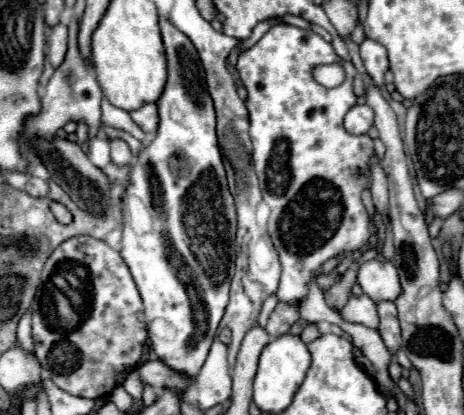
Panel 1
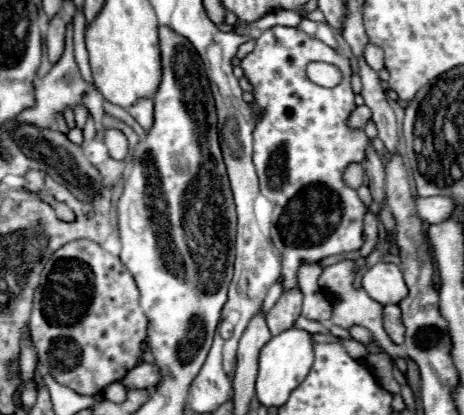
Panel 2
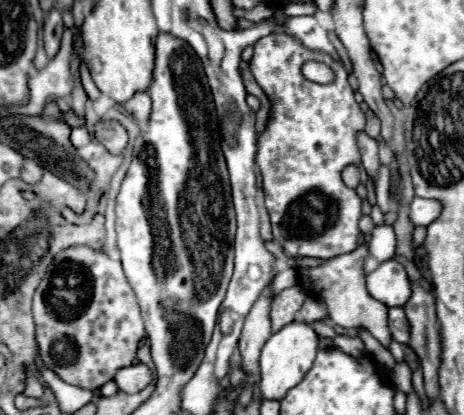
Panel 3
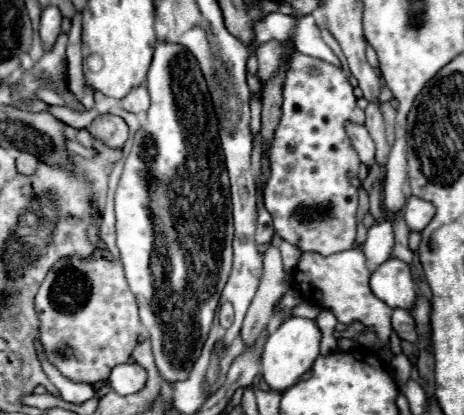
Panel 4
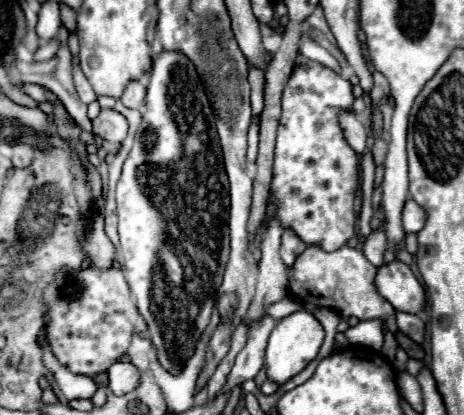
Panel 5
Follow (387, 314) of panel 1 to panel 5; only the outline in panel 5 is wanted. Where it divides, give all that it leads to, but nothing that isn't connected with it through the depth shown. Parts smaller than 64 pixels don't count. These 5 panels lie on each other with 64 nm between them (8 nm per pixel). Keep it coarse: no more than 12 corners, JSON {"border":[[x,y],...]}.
{"border":[[396,312],[398,328],[414,342],[424,342],[422,316]]}

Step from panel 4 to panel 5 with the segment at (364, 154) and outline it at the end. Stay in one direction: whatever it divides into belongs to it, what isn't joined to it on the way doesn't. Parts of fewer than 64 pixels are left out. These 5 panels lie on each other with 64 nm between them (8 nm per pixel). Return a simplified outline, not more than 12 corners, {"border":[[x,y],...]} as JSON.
{"border":[[340,112],[346,142],[364,154],[366,132],[352,112]]}

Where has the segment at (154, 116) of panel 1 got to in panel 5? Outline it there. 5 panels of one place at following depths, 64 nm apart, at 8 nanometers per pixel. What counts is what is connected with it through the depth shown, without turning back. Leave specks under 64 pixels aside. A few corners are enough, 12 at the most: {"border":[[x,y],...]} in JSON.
{"border":[[130,80],[120,100],[128,108],[142,110],[146,88]]}

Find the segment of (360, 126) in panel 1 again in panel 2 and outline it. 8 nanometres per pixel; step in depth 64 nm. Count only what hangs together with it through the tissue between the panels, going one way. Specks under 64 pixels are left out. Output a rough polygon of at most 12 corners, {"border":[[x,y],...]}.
{"border":[[358,106],[350,116],[350,126],[360,128],[372,118],[368,106]]}

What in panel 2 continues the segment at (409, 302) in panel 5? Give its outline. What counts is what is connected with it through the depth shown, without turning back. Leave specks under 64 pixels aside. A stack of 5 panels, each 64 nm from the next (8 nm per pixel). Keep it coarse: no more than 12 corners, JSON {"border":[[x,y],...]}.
{"border":[[378,262],[362,288],[380,304],[408,296],[400,266]]}

